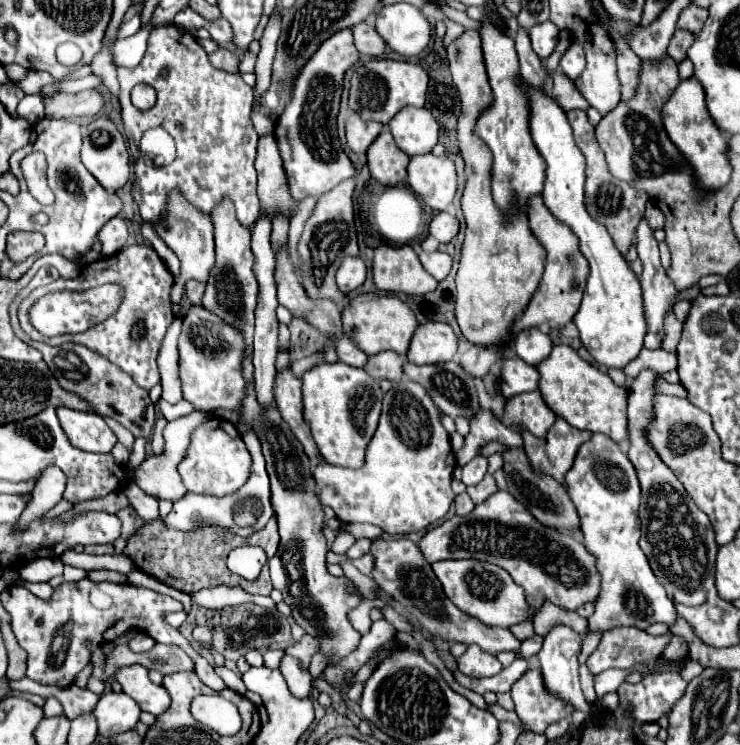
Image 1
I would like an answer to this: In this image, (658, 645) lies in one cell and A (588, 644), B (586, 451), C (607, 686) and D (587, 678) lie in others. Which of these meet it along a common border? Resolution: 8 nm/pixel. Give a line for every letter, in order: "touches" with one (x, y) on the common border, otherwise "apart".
A: touches (595, 648)
B: touches (625, 625)
C: touches (613, 668)
D: touches (589, 669)

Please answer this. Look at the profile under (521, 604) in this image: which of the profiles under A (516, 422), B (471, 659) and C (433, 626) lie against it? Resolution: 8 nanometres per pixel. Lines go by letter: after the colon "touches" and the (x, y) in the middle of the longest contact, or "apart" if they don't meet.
A: apart
B: apart
C: touches (459, 606)

